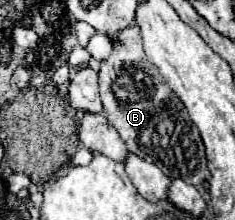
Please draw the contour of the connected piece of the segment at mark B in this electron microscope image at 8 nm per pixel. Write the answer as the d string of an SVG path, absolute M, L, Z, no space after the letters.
M128 26L112 38L112 54L100 62L100 96L108 122L126 142L128 152L146 162L156 164L168 178L182 178L186 184L198 186L210 178L206 168L204 144L198 130L192 130L186 106L170 90L158 68L148 62L142 48L140 28Z

